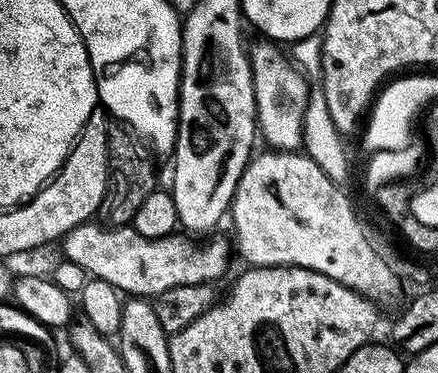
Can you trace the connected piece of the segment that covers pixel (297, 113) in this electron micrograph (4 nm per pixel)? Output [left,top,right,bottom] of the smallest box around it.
[251,42,310,150]

